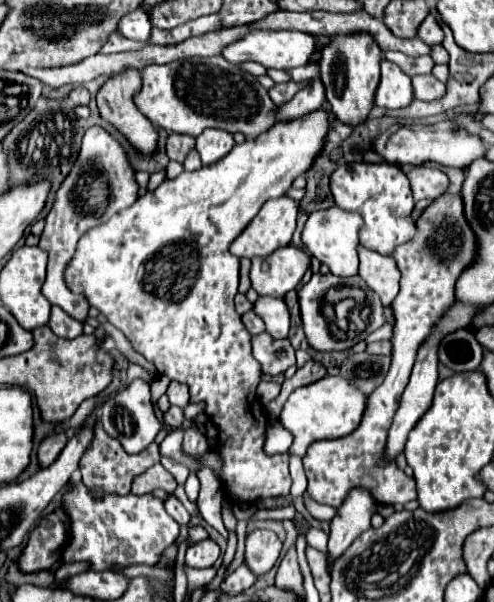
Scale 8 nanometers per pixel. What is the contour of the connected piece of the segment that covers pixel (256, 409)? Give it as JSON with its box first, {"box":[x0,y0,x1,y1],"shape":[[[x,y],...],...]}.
{"box":[64,109,328,503],"shape":[[[318,109],[310,117],[304,117],[304,119],[298,119],[298,121],[288,121],[288,123],[282,123],[282,125],[274,125],[272,129],[260,133],[258,137],[246,139],[242,145],[234,145],[234,149],[224,159],[220,159],[216,165],[200,167],[198,171],[182,171],[178,177],[166,179],[158,189],[146,191],[132,207],[116,213],[106,223],[102,223],[102,225],[90,229],[88,233],[84,233],[80,237],[80,241],[78,241],[74,257],[70,259],[70,263],[66,265],[66,271],[64,271],[64,279],[66,279],[68,289],[78,293],[78,295],[84,295],[92,307],[96,307],[114,327],[118,327],[126,335],[126,339],[132,343],[132,347],[140,355],[144,355],[146,361],[152,363],[158,373],[168,375],[174,381],[186,383],[190,387],[190,401],[204,401],[206,403],[206,415],[220,429],[220,433],[218,433],[218,437],[220,437],[218,453],[222,453],[222,459],[226,461],[226,465],[222,467],[222,479],[220,481],[224,483],[226,493],[234,503],[254,503],[254,501],[266,499],[266,497],[290,495],[290,483],[292,481],[290,481],[290,473],[288,473],[288,455],[266,455],[262,451],[266,423],[268,423],[262,405],[256,401],[256,385],[260,383],[262,373],[260,373],[260,365],[254,361],[252,351],[250,351],[250,333],[246,331],[240,315],[234,311],[234,295],[238,293],[238,269],[240,269],[240,263],[238,263],[238,257],[234,257],[228,247],[242,233],[242,229],[258,215],[258,211],[262,209],[262,205],[268,199],[284,195],[288,191],[288,187],[292,185],[292,181],[300,173],[310,169],[314,157],[322,151],[326,133],[328,133],[328,115],[326,115],[324,109]]]}

